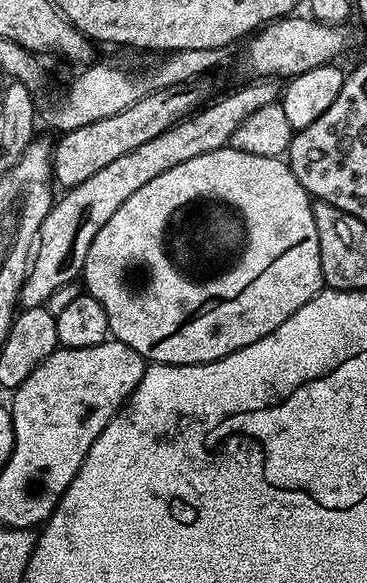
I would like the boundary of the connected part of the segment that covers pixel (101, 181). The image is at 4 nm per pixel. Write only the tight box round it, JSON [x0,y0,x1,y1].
[20,78,279,308]

